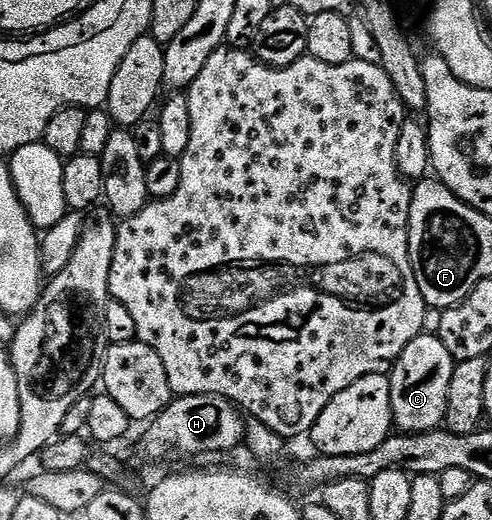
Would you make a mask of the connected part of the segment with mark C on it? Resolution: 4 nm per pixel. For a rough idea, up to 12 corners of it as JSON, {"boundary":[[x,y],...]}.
{"boundary":[[435,334],[401,350],[389,373],[403,434],[447,419],[456,361]]}

